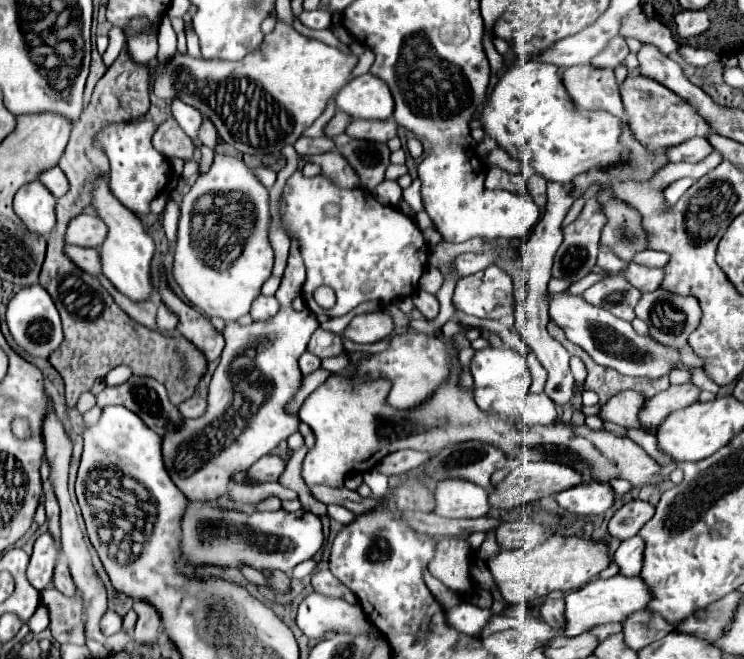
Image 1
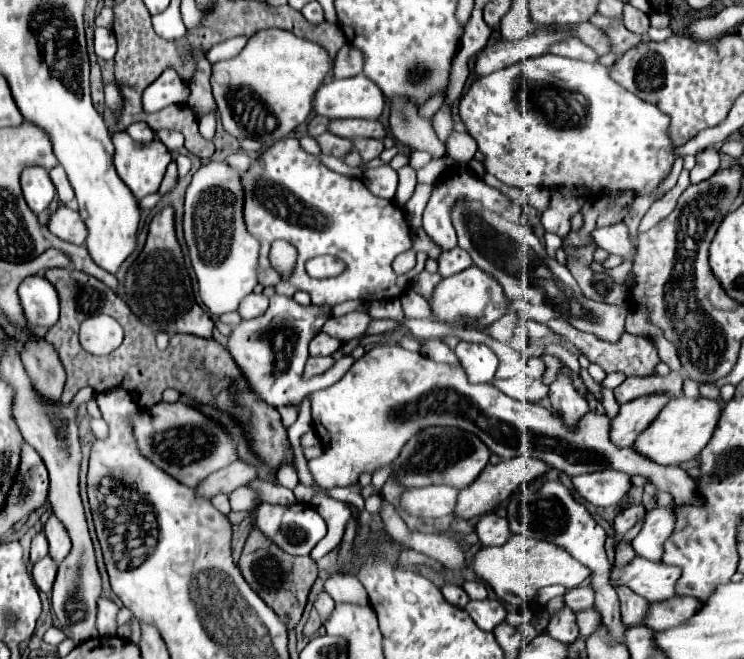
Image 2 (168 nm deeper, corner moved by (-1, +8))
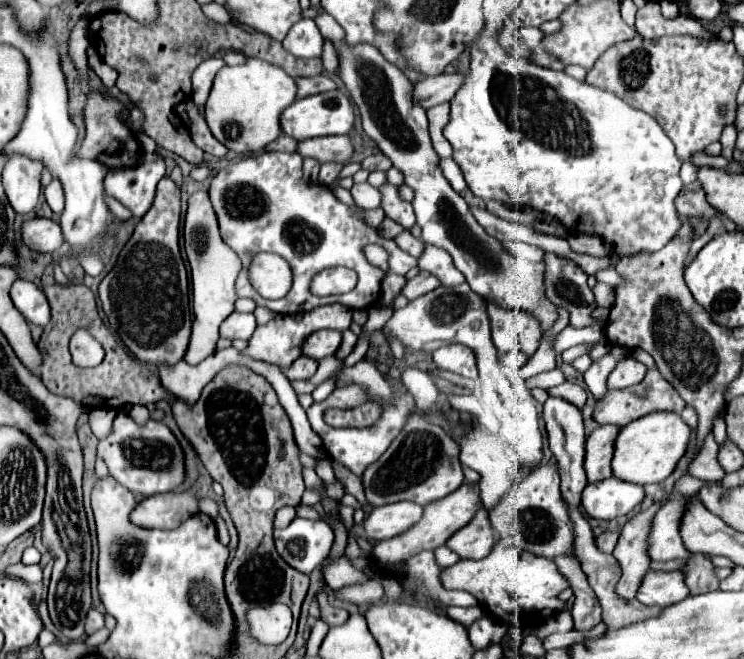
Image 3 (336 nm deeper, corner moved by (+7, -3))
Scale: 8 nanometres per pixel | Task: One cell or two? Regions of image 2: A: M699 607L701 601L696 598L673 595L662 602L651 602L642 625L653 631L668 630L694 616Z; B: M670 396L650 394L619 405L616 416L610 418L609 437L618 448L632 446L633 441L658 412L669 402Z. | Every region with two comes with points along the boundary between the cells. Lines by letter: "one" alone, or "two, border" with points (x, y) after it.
A: one
B: one

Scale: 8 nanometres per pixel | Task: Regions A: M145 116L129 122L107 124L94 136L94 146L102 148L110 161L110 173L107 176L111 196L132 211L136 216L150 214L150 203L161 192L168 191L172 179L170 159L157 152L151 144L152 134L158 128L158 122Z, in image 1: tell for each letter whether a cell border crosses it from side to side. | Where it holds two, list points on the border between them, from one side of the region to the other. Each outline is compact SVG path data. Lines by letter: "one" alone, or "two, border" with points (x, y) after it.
A: one

